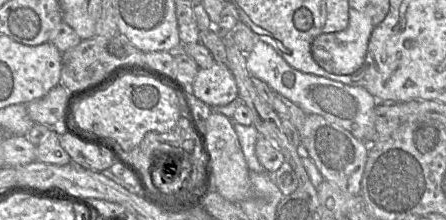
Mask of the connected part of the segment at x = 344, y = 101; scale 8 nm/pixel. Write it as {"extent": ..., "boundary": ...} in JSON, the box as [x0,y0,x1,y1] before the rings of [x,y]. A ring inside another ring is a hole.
{"extent":[246,40,379,143],"boundary":[[[257,40],[246,55],[246,65],[251,77],[265,82],[308,114],[320,115],[326,121],[343,128],[366,143],[366,136],[372,128],[374,109],[379,101],[364,88],[298,71],[291,67],[271,45],[261,40]]]}

